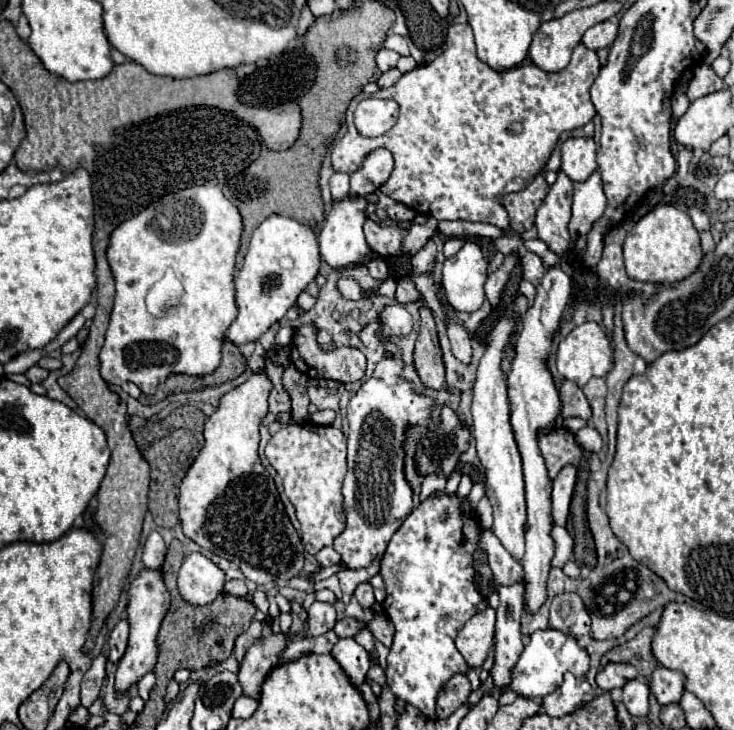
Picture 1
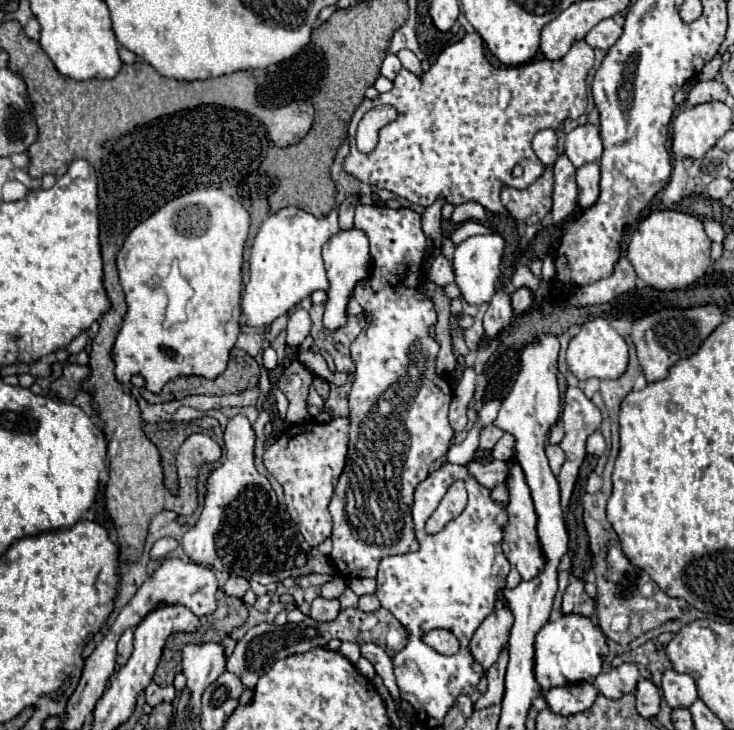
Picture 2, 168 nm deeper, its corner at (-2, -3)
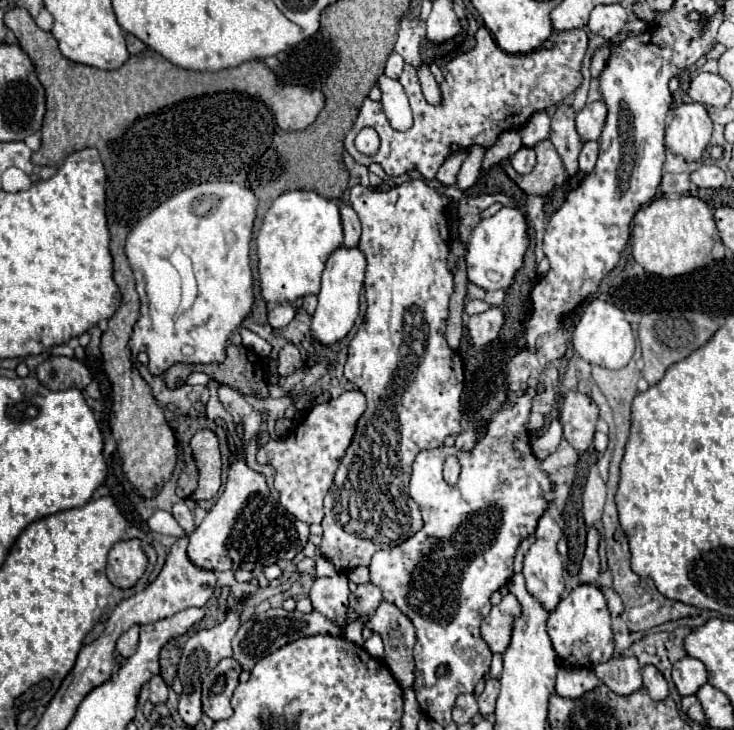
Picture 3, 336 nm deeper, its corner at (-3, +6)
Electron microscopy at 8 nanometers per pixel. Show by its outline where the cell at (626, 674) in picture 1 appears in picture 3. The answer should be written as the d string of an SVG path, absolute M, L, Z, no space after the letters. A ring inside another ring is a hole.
M614 657L596 665L594 671L618 695L630 695L642 689L642 675L636 657Z

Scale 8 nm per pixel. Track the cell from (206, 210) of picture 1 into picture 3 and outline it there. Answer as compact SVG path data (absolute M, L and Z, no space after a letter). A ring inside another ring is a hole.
M200 183L178 195L166 199L160 207L150 211L128 235L126 255L136 277L142 317L134 325L130 339L132 355L146 351L150 357L150 371L162 375L174 363L222 363L228 337L250 315L254 305L254 279L250 271L250 239L256 217L258 199L240 185ZM182 277L194 277L194 291L186 289Z

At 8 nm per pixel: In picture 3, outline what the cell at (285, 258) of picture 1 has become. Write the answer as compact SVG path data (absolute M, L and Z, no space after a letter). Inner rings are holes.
M286 191L282 193L272 207L268 209L262 229L256 237L258 245L258 273L260 273L260 291L266 303L294 303L306 295L316 295L320 291L320 275L324 271L326 259L342 245L342 219L340 209L334 199L324 199L314 191Z

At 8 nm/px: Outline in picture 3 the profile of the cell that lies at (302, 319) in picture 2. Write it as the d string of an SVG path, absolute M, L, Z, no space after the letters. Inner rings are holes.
M278 305L274 307L270 313L268 313L268 323L270 327L276 331L276 329L284 329L296 315L296 309L290 307L290 305Z

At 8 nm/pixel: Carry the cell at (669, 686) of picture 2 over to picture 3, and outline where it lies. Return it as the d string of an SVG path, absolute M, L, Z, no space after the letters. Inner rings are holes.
M684 657L674 665L672 679L682 697L694 695L708 681L708 671L702 661L698 661L694 657Z

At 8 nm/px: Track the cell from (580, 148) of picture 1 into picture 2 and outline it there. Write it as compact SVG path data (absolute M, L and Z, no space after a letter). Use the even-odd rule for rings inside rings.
M593 124L577 126L565 136L565 154L575 168L585 166L587 162L599 162L603 152L599 128Z

